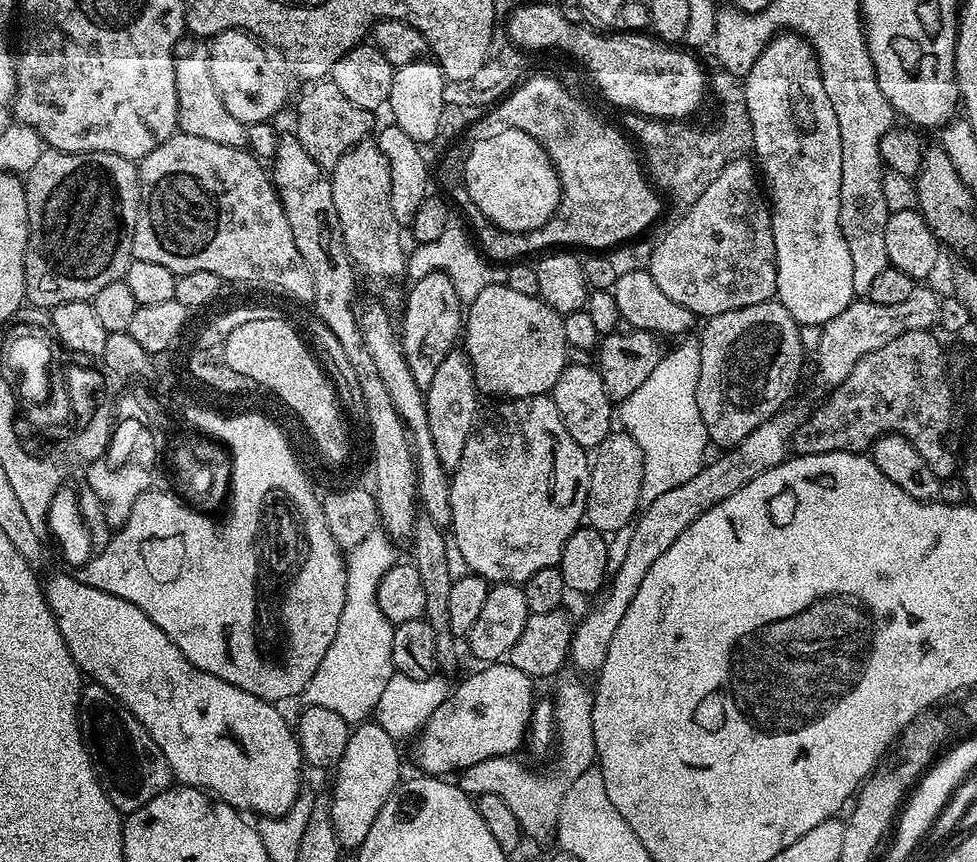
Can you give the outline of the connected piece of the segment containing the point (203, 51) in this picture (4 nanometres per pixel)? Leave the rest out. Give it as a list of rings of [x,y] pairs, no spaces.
[[[185,38],[180,41],[175,53],[174,82],[178,90],[178,128],[194,138],[206,138],[210,142],[222,142],[222,146],[234,146],[247,149],[248,129],[238,122],[222,102],[214,82],[208,78],[210,58],[208,44],[196,38]]]

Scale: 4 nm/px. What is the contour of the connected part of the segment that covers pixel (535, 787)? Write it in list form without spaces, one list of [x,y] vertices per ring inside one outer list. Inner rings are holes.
[[[572,674],[569,680],[564,680],[556,688],[556,696],[552,700],[554,706],[554,718],[556,719],[556,738],[554,741],[556,769],[553,772],[535,772],[524,764],[519,764],[516,758],[493,759],[477,762],[474,766],[461,771],[458,776],[458,783],[462,791],[469,794],[477,790],[483,790],[490,794],[498,794],[506,806],[510,806],[514,818],[518,818],[518,826],[523,830],[525,837],[537,842],[543,840],[551,841],[556,835],[558,826],[558,814],[562,810],[562,798],[566,798],[566,790],[570,790],[570,782],[578,778],[578,774],[585,772],[587,768],[596,764],[596,747],[594,746],[594,722],[592,721],[592,694],[593,689],[588,688],[580,680],[581,677]]]

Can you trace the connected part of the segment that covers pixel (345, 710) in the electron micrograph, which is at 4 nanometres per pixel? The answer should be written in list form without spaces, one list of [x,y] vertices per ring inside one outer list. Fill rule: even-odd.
[[[377,530],[347,553],[346,602],[342,606],[342,618],[338,618],[338,630],[326,658],[318,662],[314,678],[306,682],[296,703],[297,709],[304,711],[314,706],[326,706],[334,710],[350,726],[360,726],[373,715],[378,698],[386,687],[394,671],[391,650],[394,645],[395,627],[382,614],[378,602],[378,586],[383,575],[398,562],[397,545],[387,531]]]

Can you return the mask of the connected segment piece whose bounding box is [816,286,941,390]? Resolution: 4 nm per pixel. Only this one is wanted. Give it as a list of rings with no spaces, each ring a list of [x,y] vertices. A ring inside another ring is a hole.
[[[917,286],[914,294],[906,298],[906,302],[898,302],[894,306],[878,306],[873,300],[856,298],[850,307],[842,310],[838,318],[819,329],[820,341],[816,344],[816,372],[831,390],[841,384],[854,370],[854,366],[866,354],[878,350],[878,346],[886,346],[898,334],[906,334],[906,330],[931,329],[937,323],[941,297],[935,296],[928,286]]]

